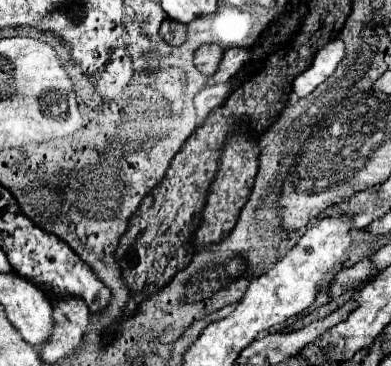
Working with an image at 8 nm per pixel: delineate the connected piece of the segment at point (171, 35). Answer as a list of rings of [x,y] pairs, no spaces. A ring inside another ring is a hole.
[[[166,18],[160,26],[160,36],[166,44],[178,46],[178,44],[186,42],[186,26],[180,22],[174,22],[172,18]]]

